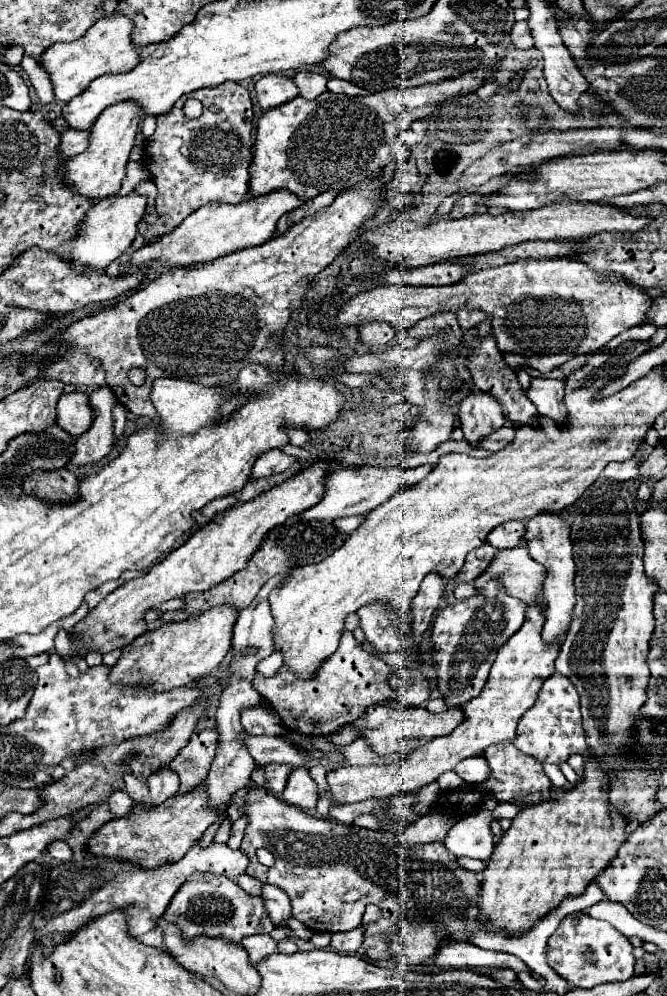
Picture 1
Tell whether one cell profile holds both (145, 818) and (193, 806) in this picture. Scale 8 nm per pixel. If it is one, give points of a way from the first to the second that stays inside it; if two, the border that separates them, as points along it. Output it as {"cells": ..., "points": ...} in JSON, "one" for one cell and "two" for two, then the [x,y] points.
{"cells":"one","points":[[165,828]]}

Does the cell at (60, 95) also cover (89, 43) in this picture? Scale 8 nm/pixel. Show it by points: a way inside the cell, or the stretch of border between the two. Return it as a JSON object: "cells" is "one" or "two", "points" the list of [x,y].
{"cells":"one","points":[[67,88],[90,57]]}

